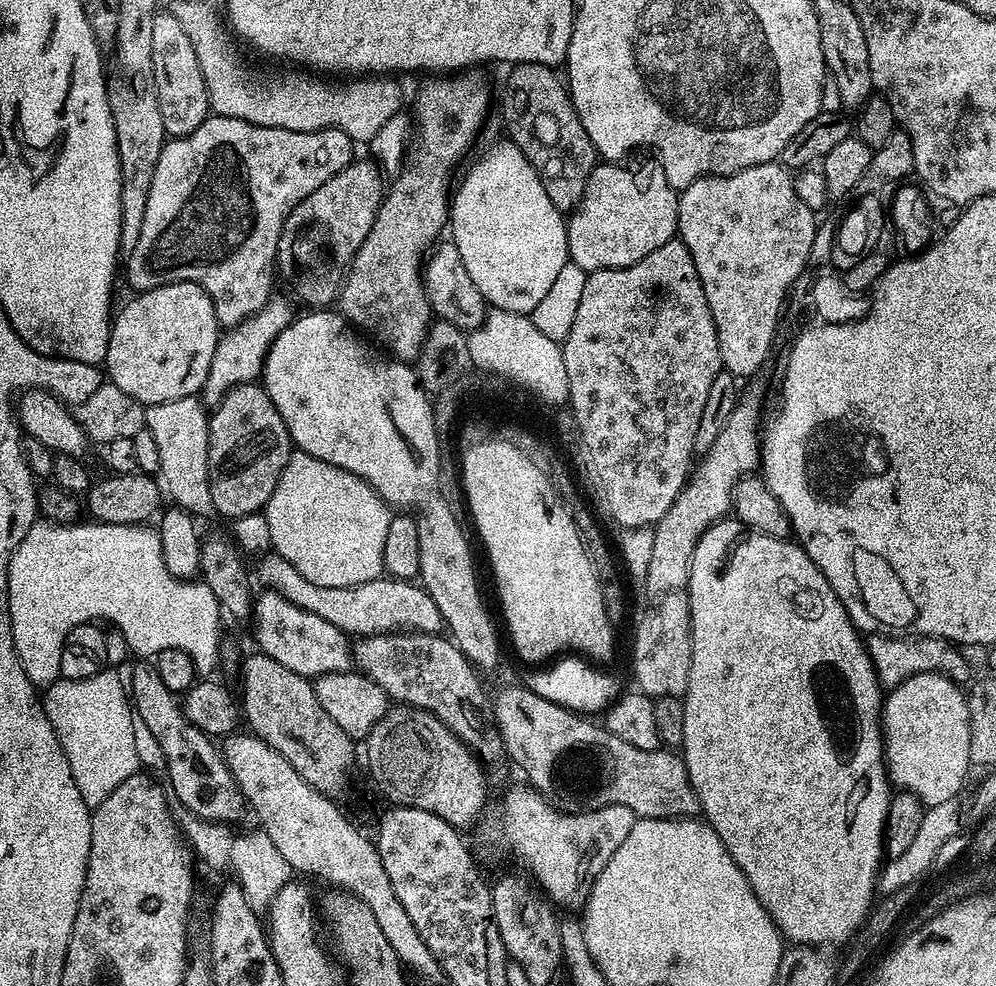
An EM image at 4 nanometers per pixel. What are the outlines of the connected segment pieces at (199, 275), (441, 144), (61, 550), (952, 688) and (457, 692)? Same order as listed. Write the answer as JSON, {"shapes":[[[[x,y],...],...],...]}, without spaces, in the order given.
{"shapes":[[[[210,114],[189,136],[177,136],[169,139],[164,145],[162,154],[158,158],[158,166],[154,166],[154,183],[150,185],[150,198],[146,202],[146,218],[142,221],[142,234],[138,237],[138,246],[134,246],[132,253],[126,257],[128,264],[128,284],[137,293],[149,292],[158,286],[166,286],[174,282],[194,282],[210,294],[214,302],[216,317],[221,329],[229,330],[238,327],[239,324],[251,318],[256,312],[267,306],[272,291],[272,276],[276,268],[276,255],[278,254],[278,242],[282,238],[282,230],[286,226],[286,218],[298,206],[298,202],[305,200],[322,182],[330,182],[334,174],[338,174],[354,159],[354,141],[337,128],[323,128],[313,132],[295,132],[294,130],[282,130],[281,128],[267,128],[246,122],[242,118],[226,118]]],[[[461,70],[455,74],[436,74],[425,79],[428,81],[417,90],[416,101],[410,111],[414,121],[414,135],[408,145],[406,159],[400,171],[395,173],[393,180],[396,181],[387,185],[384,203],[374,218],[374,226],[370,226],[366,242],[358,246],[358,254],[354,254],[344,284],[340,287],[340,315],[397,360],[412,362],[417,359],[434,321],[434,313],[424,289],[422,265],[430,249],[441,239],[439,236],[443,232],[445,235],[450,224],[450,189],[454,184],[452,171],[456,163],[467,154],[468,147],[475,142],[488,116],[488,107],[492,104],[492,88],[480,72],[483,71]]],[[[47,518],[37,519],[35,524],[30,526],[26,538],[18,546],[14,558],[10,562],[8,571],[8,609],[12,619],[12,637],[16,653],[20,655],[22,670],[30,678],[30,682],[35,684],[37,689],[44,690],[49,685],[61,679],[60,671],[62,670],[62,646],[74,630],[74,626],[79,624],[91,624],[93,622],[105,622],[109,620],[109,625],[115,626],[128,639],[129,653],[135,654],[140,658],[154,658],[162,650],[186,650],[186,654],[192,656],[192,661],[196,667],[197,673],[201,677],[208,678],[213,675],[212,672],[222,660],[222,643],[220,644],[220,616],[222,609],[218,598],[214,598],[210,586],[204,584],[203,579],[193,578],[191,580],[176,580],[170,570],[166,570],[166,562],[162,560],[162,542],[160,541],[159,531],[148,529],[147,523],[142,524],[101,524],[99,522],[57,522]]],[[[938,672],[906,678],[883,697],[882,727],[888,779],[897,789],[914,793],[926,806],[959,797],[972,764],[970,710],[959,683]]],[[[379,632],[377,636],[360,636],[354,644],[354,664],[359,671],[374,681],[388,696],[389,701],[399,702],[409,708],[421,708],[441,722],[484,765],[489,781],[496,782],[510,769],[508,751],[504,749],[502,734],[496,725],[496,715],[492,713],[492,700],[480,685],[477,669],[460,653],[451,639],[430,632]]]]}

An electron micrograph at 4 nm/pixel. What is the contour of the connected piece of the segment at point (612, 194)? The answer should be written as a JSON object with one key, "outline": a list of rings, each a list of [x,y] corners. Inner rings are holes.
{"outline":[[[616,162],[597,163],[595,170],[586,182],[586,190],[582,198],[567,217],[568,225],[568,258],[586,273],[597,272],[603,268],[625,268],[634,266],[634,262],[642,262],[646,254],[654,254],[658,246],[677,235],[676,201],[677,189],[670,186],[664,173],[664,165],[659,162],[644,164],[631,172],[628,168],[620,168]]]}

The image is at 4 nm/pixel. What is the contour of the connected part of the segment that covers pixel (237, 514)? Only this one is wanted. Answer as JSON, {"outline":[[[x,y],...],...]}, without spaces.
{"outline":[[[259,383],[240,384],[230,389],[220,404],[211,409],[208,422],[208,477],[215,511],[229,516],[232,522],[259,513],[270,502],[270,494],[274,494],[274,486],[278,486],[278,478],[282,478],[282,470],[286,470],[293,451],[286,422],[282,422],[282,414],[278,414],[274,402],[270,402]]]}

